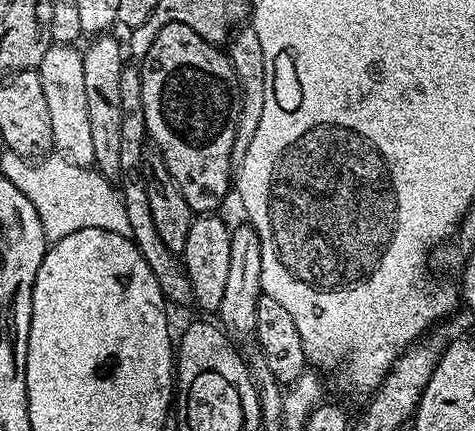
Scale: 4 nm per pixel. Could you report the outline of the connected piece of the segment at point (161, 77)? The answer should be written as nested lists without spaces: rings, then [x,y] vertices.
[[[170,24],[159,31],[157,38],[153,38],[147,55],[142,57],[141,75],[143,78],[145,126],[147,127],[150,143],[152,145],[155,143],[154,151],[165,162],[165,166],[169,170],[169,174],[177,182],[185,202],[189,202],[192,213],[218,213],[220,211],[219,207],[223,204],[223,199],[227,196],[227,191],[230,193],[233,188],[233,161],[231,155],[233,154],[233,138],[237,134],[237,122],[239,121],[239,83],[237,82],[237,74],[231,65],[230,56],[227,55],[222,47],[211,44],[208,40],[203,40],[201,34],[197,34],[197,30],[189,30],[189,26],[184,24]]]

